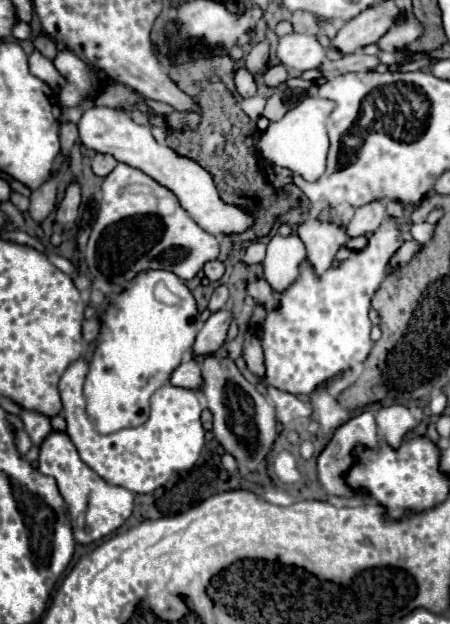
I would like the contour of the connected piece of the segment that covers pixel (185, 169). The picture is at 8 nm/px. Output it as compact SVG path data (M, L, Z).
M90 107L84 111L78 129L80 129L80 141L88 149L108 153L116 161L122 161L130 167L136 167L156 179L160 185L170 189L180 205L188 211L188 215L210 235L224 237L224 235L240 235L248 231L254 225L254 217L246 211L240 211L238 207L232 207L224 203L216 191L216 185L212 181L212 175L204 171L194 159L184 159L182 155L176 155L166 145L160 145L152 137L152 129L156 126L165 126L164 115L155 114L148 125L138 125L132 121L132 117L122 109L110 109L110 107Z

